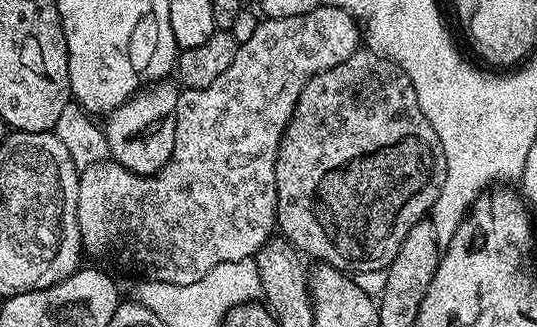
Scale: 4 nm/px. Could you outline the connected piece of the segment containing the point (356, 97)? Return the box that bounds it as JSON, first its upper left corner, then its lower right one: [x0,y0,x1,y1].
[275,48,445,275]

